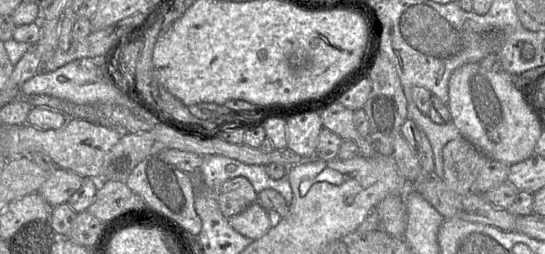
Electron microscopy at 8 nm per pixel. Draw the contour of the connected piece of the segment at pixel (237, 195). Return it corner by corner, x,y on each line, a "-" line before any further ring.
242,176
226,181
219,191
218,205
226,218
243,212
257,201
258,194
250,181

